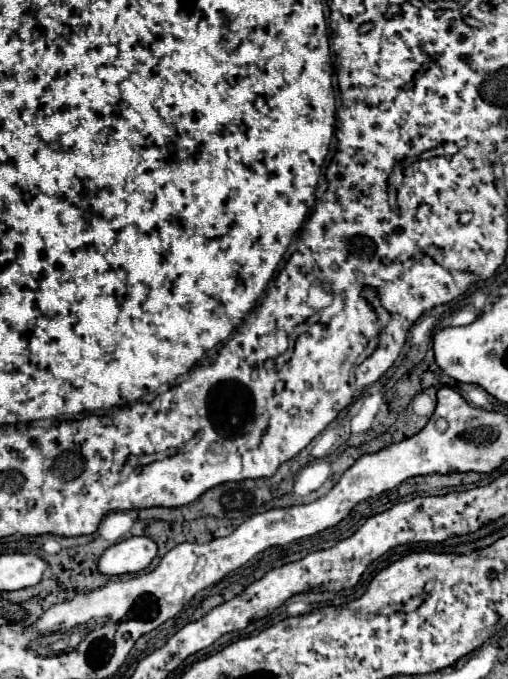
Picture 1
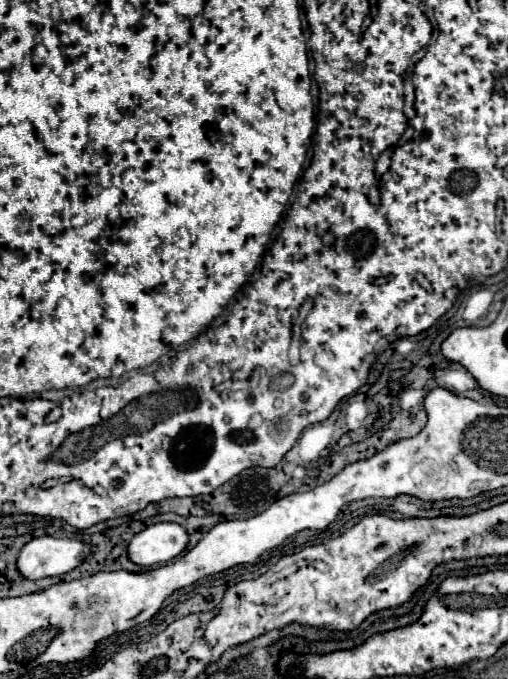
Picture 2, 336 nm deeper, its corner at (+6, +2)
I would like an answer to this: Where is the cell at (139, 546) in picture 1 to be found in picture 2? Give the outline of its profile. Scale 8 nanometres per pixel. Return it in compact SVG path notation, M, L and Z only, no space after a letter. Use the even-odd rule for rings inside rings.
M159 522L133 536L129 544L129 558L139 566L153 566L173 560L187 548L187 544L189 534L183 526Z

